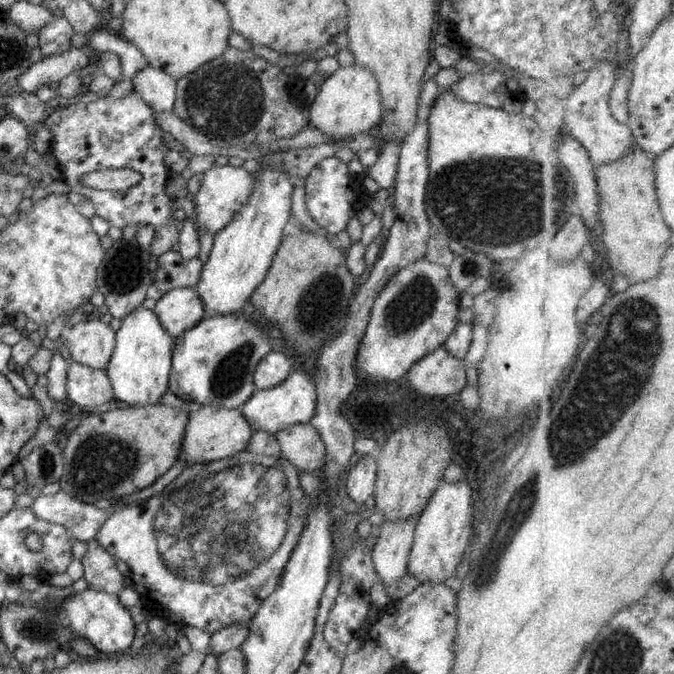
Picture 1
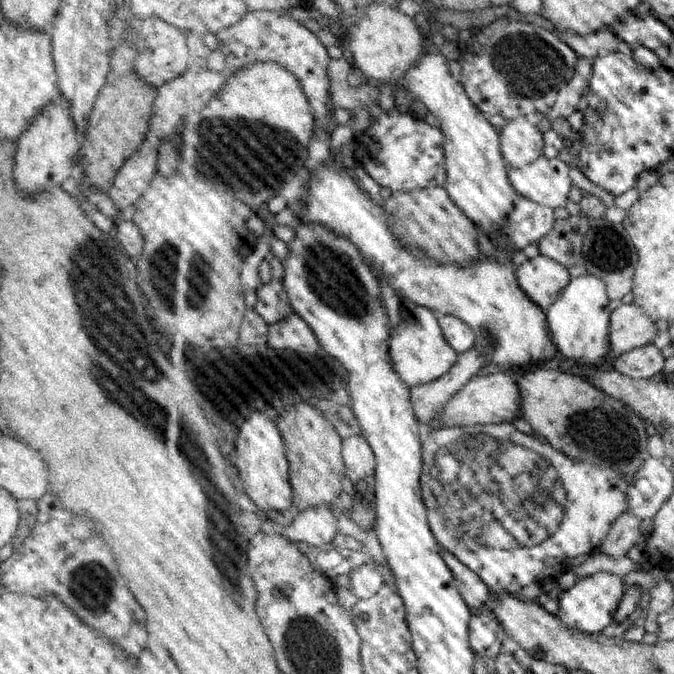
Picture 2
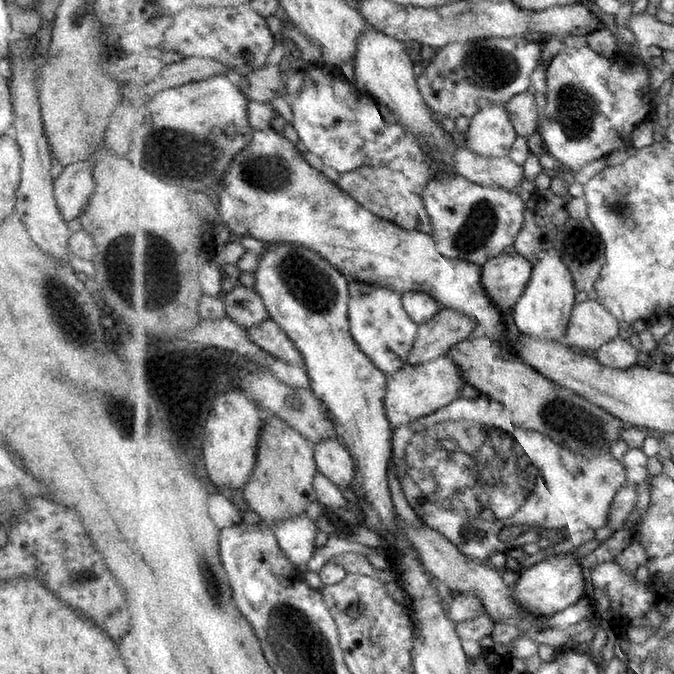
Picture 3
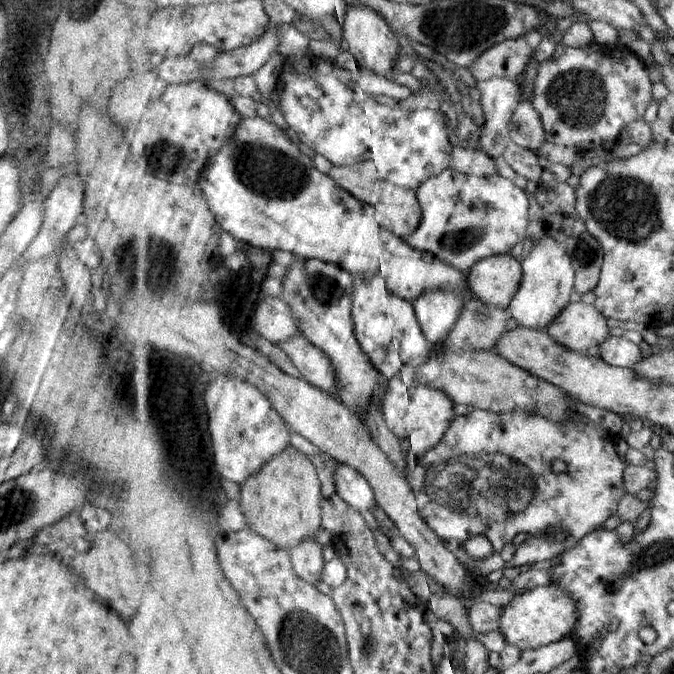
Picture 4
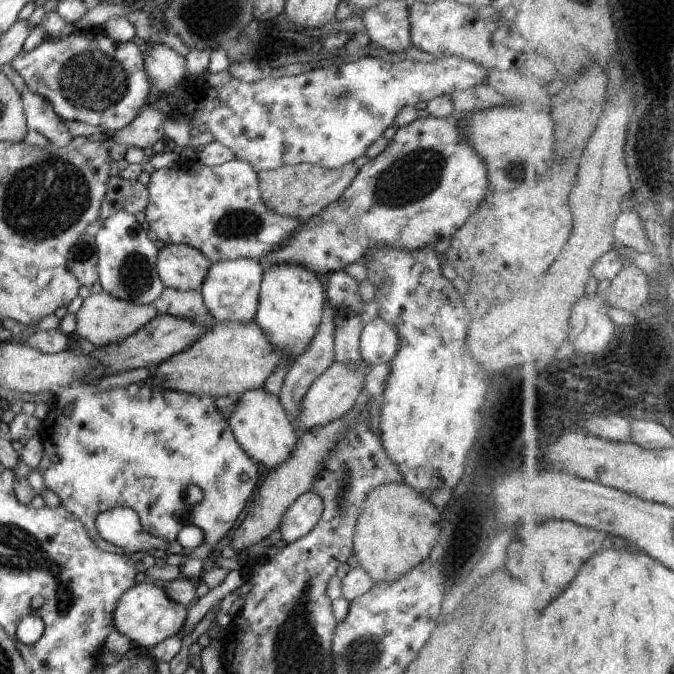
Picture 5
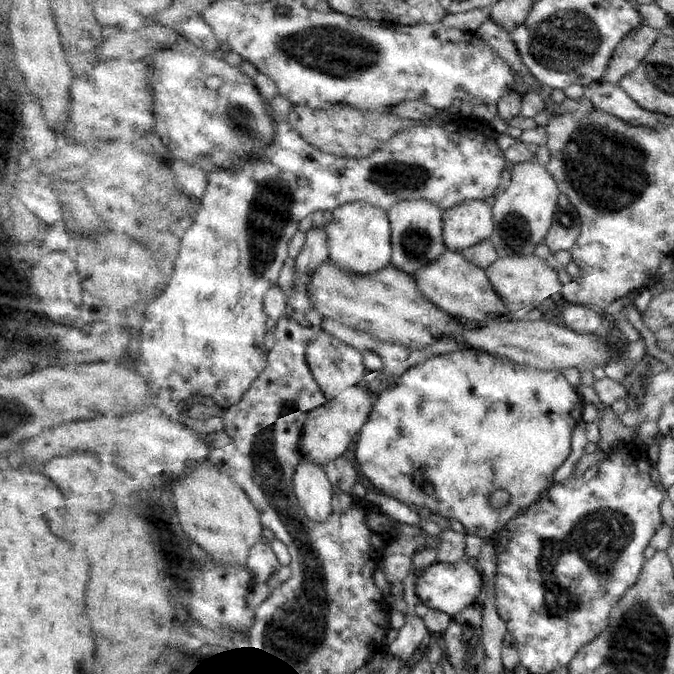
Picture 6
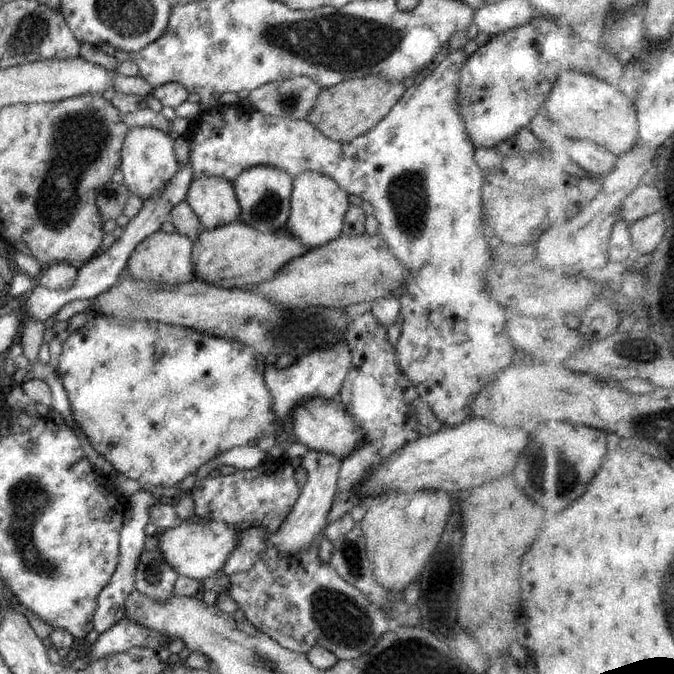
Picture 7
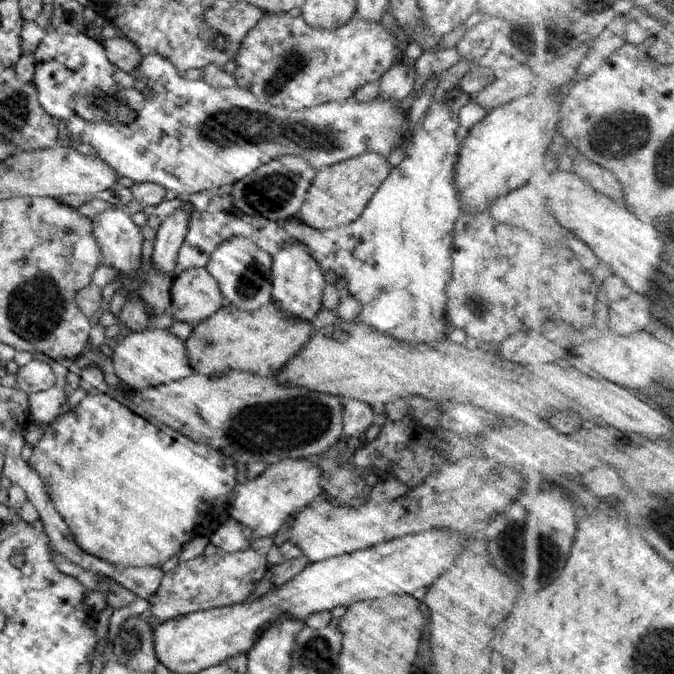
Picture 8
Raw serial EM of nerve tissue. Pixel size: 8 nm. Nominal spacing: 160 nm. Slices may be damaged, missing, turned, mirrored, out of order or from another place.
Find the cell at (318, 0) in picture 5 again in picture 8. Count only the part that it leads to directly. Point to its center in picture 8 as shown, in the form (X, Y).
(331, 6)

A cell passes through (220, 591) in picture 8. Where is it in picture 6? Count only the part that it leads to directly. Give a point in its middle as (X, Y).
(328, 619)

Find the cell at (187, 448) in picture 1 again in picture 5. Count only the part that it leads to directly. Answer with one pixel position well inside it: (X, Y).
(258, 422)

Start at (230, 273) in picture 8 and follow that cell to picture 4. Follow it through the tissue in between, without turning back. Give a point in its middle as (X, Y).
(437, 313)

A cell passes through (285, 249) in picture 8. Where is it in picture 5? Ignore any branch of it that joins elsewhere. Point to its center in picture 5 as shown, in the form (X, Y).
(291, 303)

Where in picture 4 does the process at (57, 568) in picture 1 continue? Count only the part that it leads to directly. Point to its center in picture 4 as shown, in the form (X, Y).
(619, 589)

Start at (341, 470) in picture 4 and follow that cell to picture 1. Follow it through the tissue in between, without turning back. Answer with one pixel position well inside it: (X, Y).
(361, 480)

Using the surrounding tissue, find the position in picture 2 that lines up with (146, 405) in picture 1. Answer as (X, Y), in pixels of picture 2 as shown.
(573, 381)

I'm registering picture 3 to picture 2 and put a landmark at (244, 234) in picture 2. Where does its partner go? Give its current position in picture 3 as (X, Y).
(197, 229)

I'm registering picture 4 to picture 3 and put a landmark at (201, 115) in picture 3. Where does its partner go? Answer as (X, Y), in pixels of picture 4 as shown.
(205, 116)

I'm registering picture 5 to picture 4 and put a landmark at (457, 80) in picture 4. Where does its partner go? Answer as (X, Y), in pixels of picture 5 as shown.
(218, 70)

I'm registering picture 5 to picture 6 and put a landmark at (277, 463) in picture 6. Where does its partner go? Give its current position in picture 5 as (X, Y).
(335, 501)

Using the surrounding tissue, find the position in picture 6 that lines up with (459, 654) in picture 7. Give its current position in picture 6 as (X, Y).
(160, 666)

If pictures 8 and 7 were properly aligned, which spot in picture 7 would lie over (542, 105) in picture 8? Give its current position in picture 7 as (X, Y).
(567, 13)

